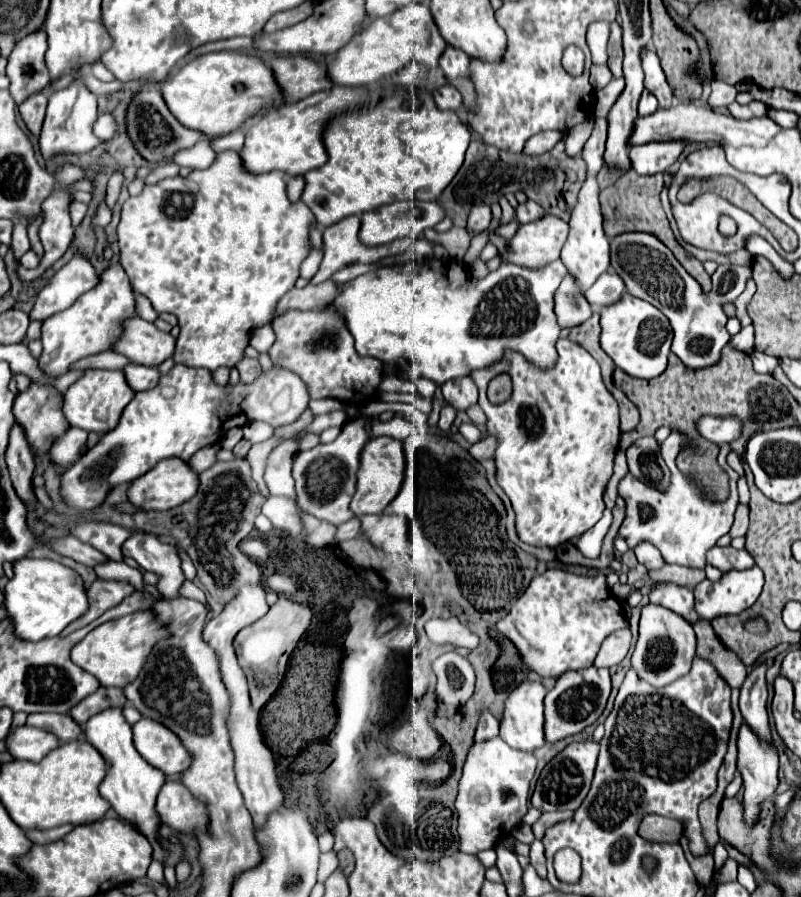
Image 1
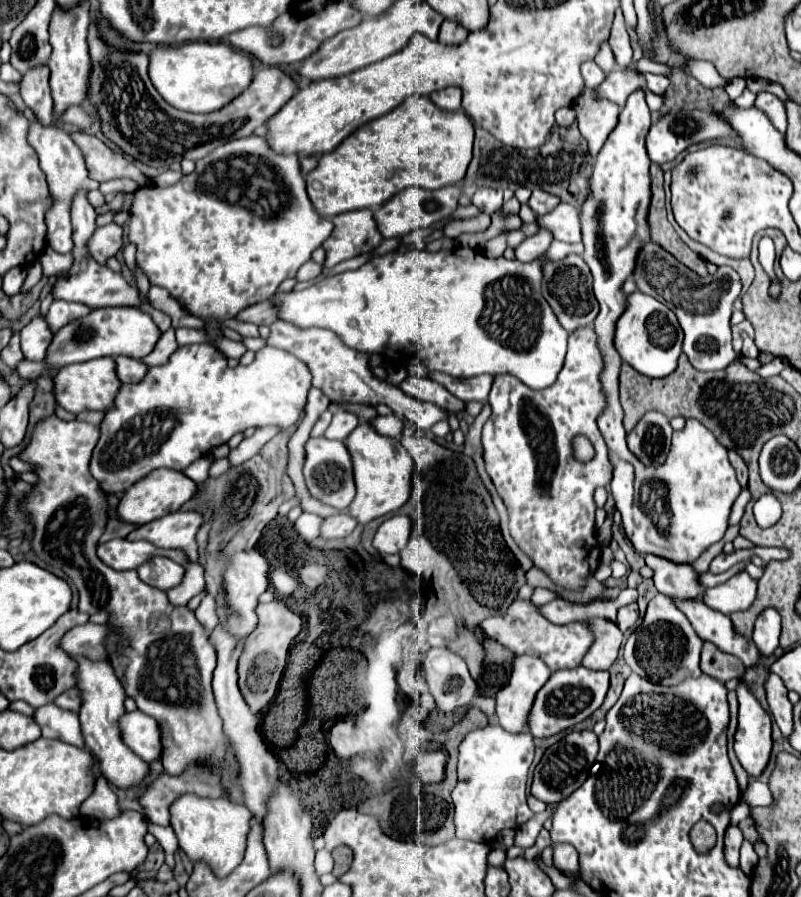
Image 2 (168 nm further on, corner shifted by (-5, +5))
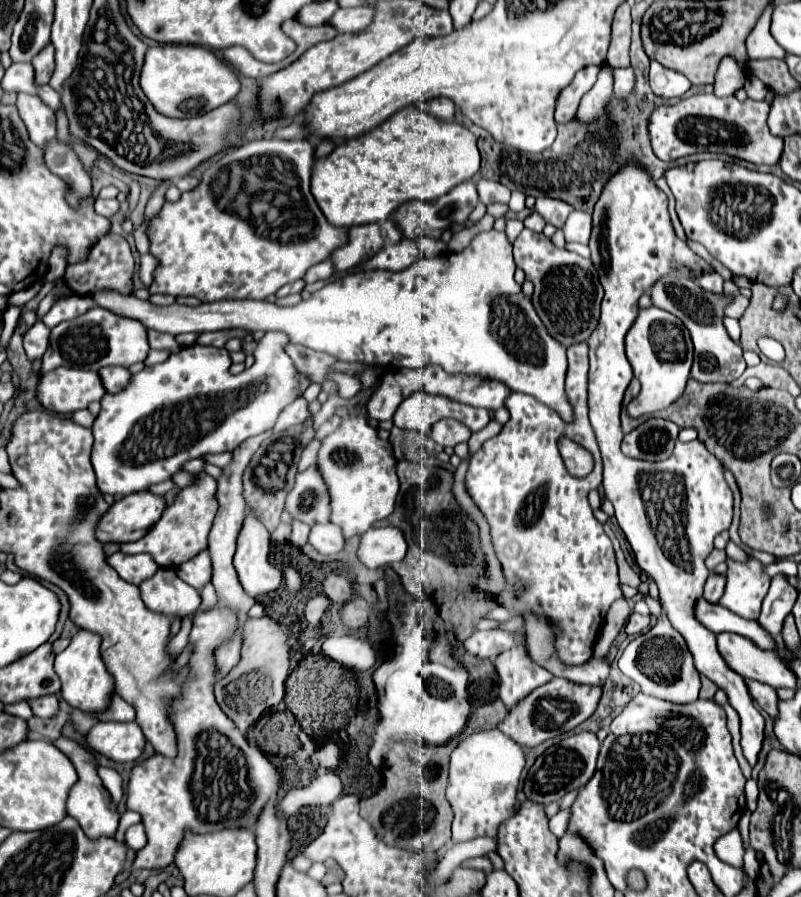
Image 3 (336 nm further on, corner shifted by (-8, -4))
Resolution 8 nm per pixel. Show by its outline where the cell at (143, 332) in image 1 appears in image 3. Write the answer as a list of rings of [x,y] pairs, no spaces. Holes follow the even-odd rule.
[[[93,308],[83,316],[61,322],[57,328],[51,330],[49,348],[43,356],[41,372],[55,370],[57,366],[71,366],[71,368],[85,368],[85,370],[99,370],[103,366],[131,366],[135,362],[143,362],[149,352],[147,344],[147,328],[125,316],[117,316],[105,308]]]

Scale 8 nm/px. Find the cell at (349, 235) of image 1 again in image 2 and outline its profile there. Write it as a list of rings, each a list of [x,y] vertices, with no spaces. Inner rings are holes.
[[[358,209],[348,211],[342,215],[336,215],[334,219],[334,231],[332,235],[322,243],[326,251],[324,267],[334,267],[340,261],[352,259],[360,253],[370,253],[382,243],[382,235],[378,233],[378,227],[374,223],[370,209]]]

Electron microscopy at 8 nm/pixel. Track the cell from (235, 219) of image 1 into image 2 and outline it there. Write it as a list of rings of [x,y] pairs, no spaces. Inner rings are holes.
[[[250,135],[250,137],[238,139],[238,141],[230,141],[230,143],[226,143],[226,145],[220,145],[218,149],[214,149],[214,153],[206,155],[204,159],[198,159],[198,161],[196,161],[196,169],[194,169],[188,177],[184,175],[176,185],[170,185],[170,187],[144,185],[144,187],[136,189],[136,191],[134,191],[134,199],[132,199],[132,209],[130,209],[128,239],[130,239],[130,243],[134,243],[134,245],[138,247],[136,261],[138,261],[138,267],[144,271],[144,275],[148,277],[150,285],[158,285],[158,287],[166,289],[172,299],[176,299],[182,307],[186,307],[188,313],[192,313],[194,317],[200,317],[200,319],[206,323],[202,331],[208,335],[210,345],[214,345],[218,339],[224,337],[224,333],[222,333],[222,327],[224,327],[224,325],[222,325],[222,323],[224,323],[226,319],[236,317],[242,309],[246,309],[246,307],[250,307],[250,305],[256,305],[256,303],[262,303],[262,301],[270,299],[270,297],[278,291],[278,287],[280,287],[280,283],[282,283],[284,279],[296,277],[296,271],[300,269],[300,265],[304,265],[304,263],[310,259],[312,251],[314,251],[316,247],[320,247],[324,239],[328,239],[328,235],[332,233],[332,229],[334,229],[334,223],[332,223],[330,219],[326,219],[326,217],[322,219],[322,217],[314,211],[314,207],[312,207],[312,203],[310,203],[310,199],[308,199],[306,183],[304,183],[304,179],[302,179],[302,175],[300,175],[298,157],[296,157],[296,155],[278,155],[278,153],[274,153],[274,151],[268,147],[268,143],[266,143],[264,137]],[[244,203],[288,203],[288,205],[286,205],[286,209],[282,211],[282,215],[276,215],[276,217],[270,217],[270,219],[268,219],[268,217],[258,217],[252,209],[244,207]]]

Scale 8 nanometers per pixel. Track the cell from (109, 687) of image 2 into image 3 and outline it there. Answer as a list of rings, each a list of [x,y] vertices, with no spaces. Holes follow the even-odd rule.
[[[79,628],[77,634],[71,638],[69,646],[55,656],[55,672],[61,680],[61,698],[67,700],[71,706],[89,714],[95,714],[97,710],[105,710],[109,704],[109,694],[115,690],[113,676],[107,672],[101,660],[99,646],[101,646],[99,634]]]

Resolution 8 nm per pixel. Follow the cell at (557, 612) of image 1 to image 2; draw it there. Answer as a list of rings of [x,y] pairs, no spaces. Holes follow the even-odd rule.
[[[516,599],[504,615],[488,617],[482,623],[482,629],[488,637],[506,645],[514,655],[538,657],[552,671],[578,667],[582,663],[582,657],[588,653],[590,645],[594,643],[594,633],[590,629],[590,623],[576,621],[568,625],[554,625],[540,613],[540,607],[534,605],[530,599]]]

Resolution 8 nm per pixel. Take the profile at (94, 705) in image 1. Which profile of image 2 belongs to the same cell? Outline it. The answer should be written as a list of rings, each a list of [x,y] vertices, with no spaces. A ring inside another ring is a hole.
[[[68,689],[66,693],[62,693],[54,703],[58,705],[58,707],[62,707],[62,709],[68,709],[68,711],[74,711],[74,713],[78,713],[78,709],[82,707],[82,701],[80,701],[82,697],[80,697],[80,689]]]

